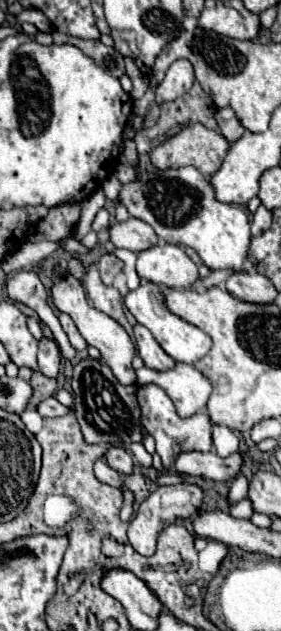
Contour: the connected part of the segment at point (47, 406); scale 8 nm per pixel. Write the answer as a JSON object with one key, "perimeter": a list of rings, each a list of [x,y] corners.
{"perimeter":[[[56,397],[44,399],[36,409],[38,409],[38,413],[42,417],[60,417],[60,415],[66,415],[68,413],[68,407],[64,407],[62,403],[58,403]]]}

